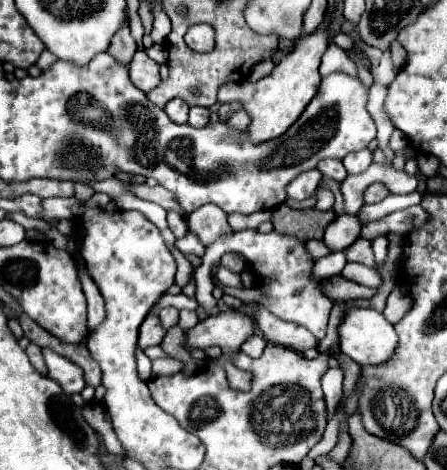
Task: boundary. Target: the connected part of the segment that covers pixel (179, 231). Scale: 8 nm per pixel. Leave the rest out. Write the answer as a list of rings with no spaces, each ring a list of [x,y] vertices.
[[[168,211],[168,225],[170,225],[170,231],[176,235],[176,239],[186,237],[188,227],[186,227],[184,219],[182,219],[182,217],[180,217],[176,211]]]

